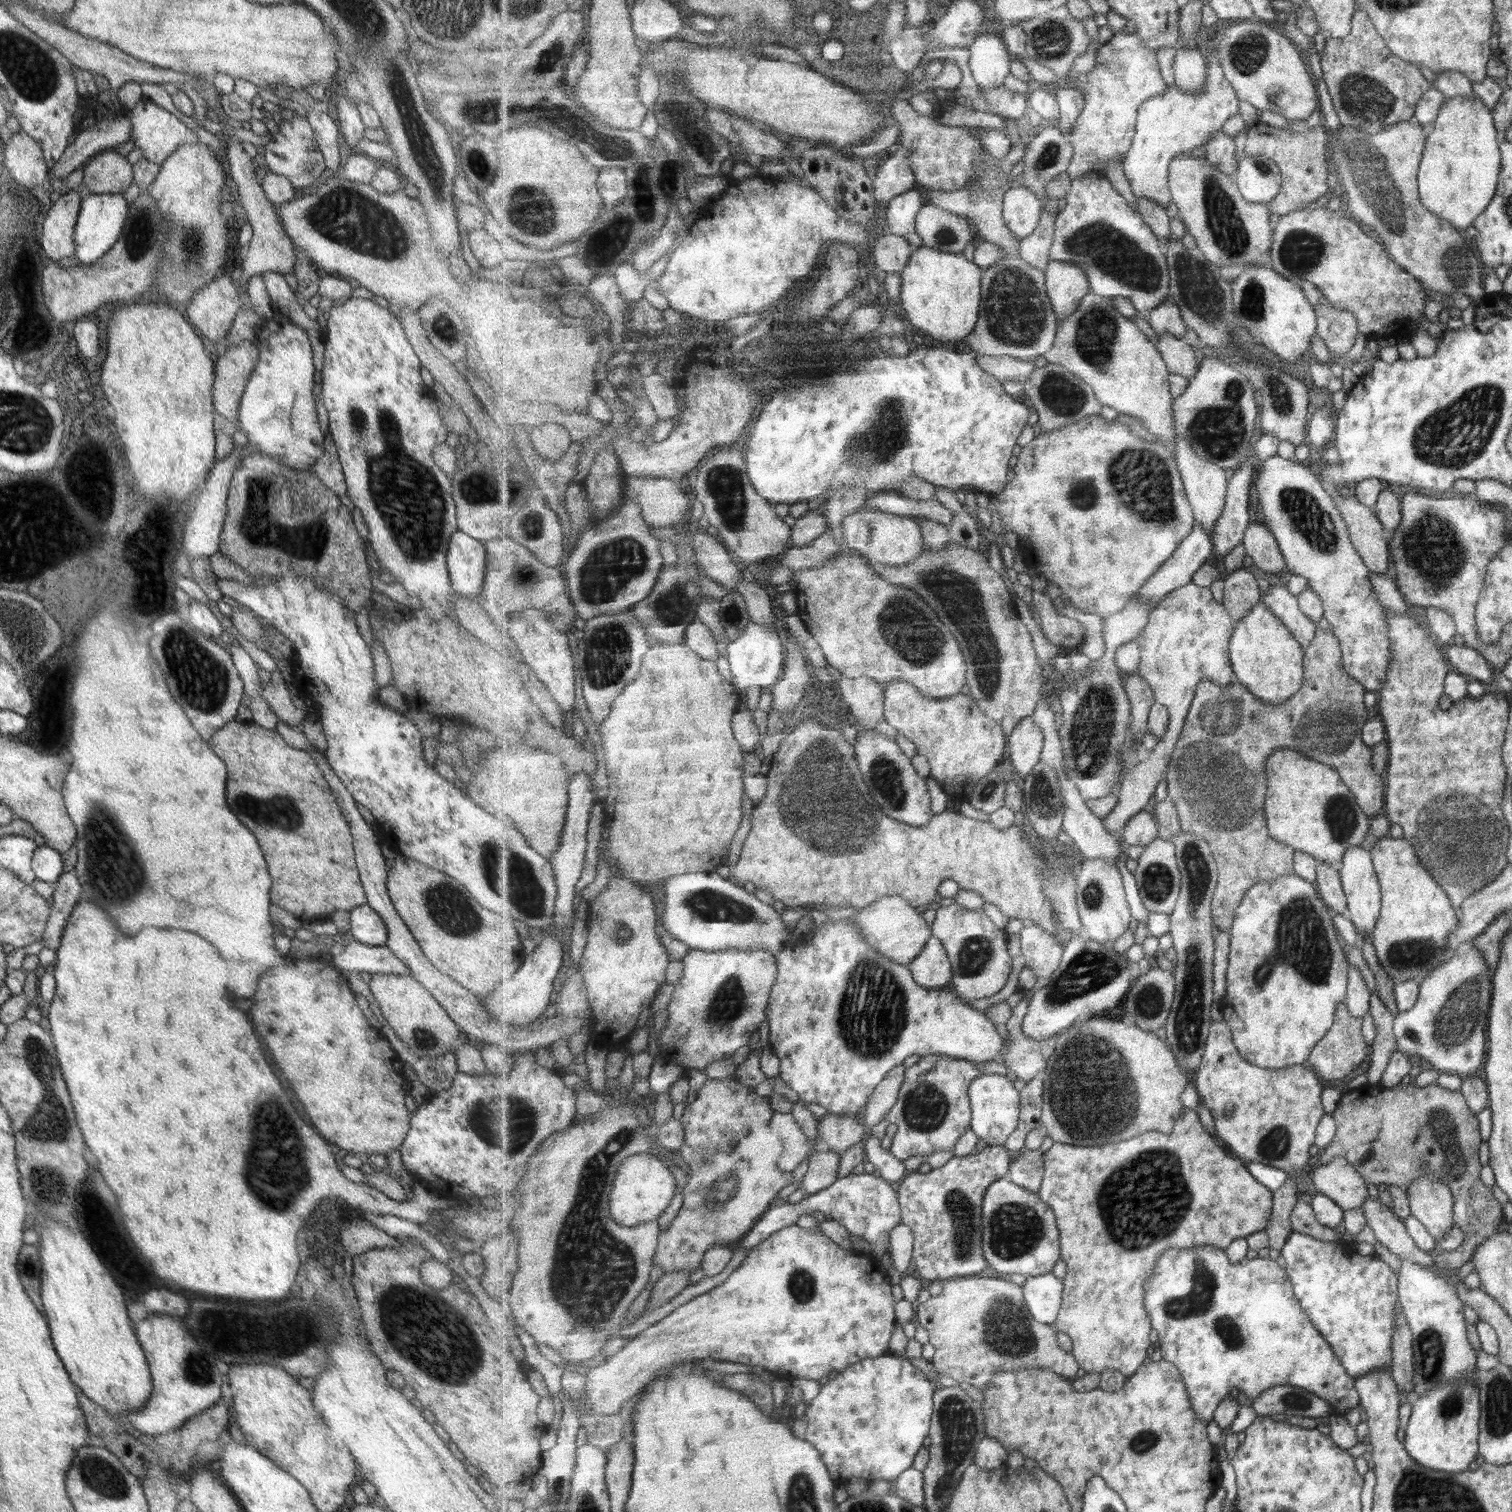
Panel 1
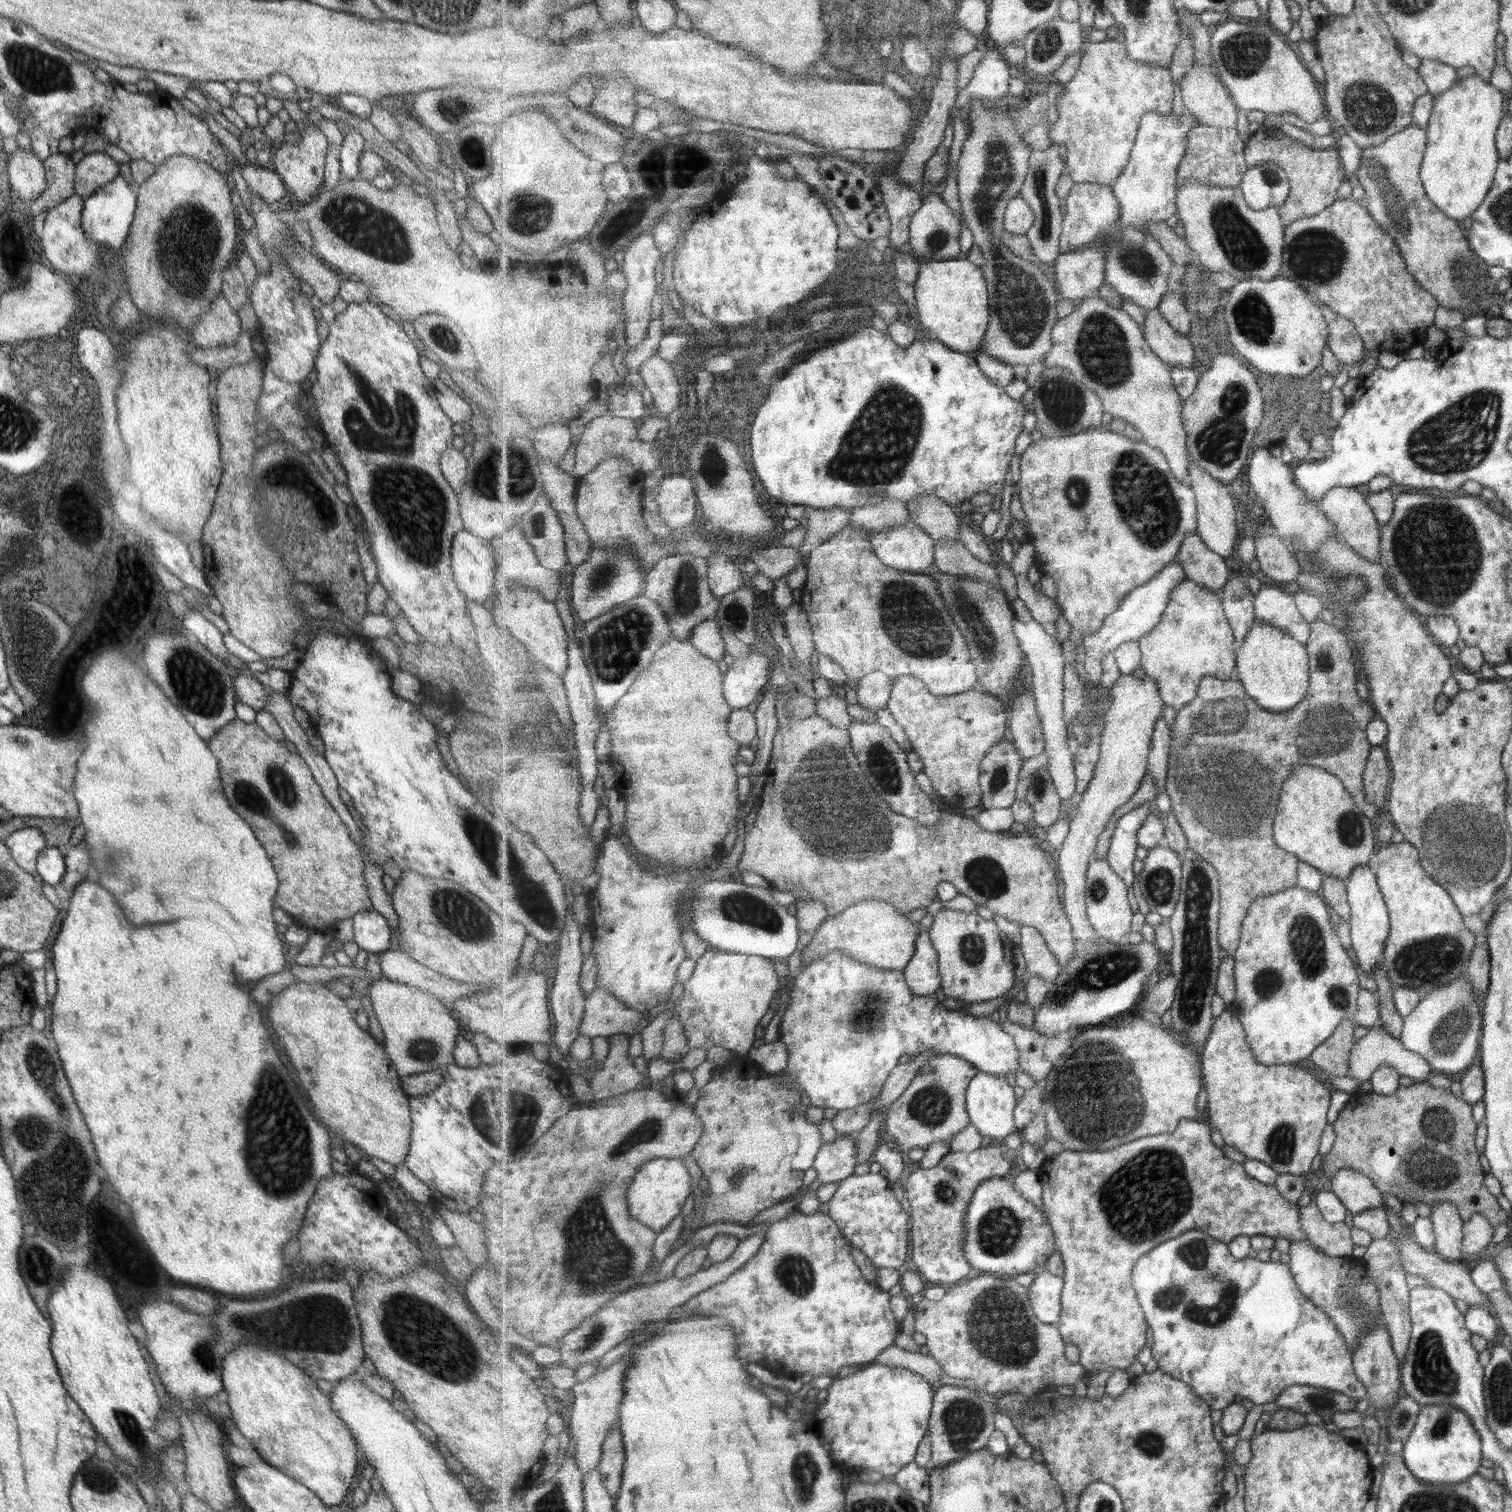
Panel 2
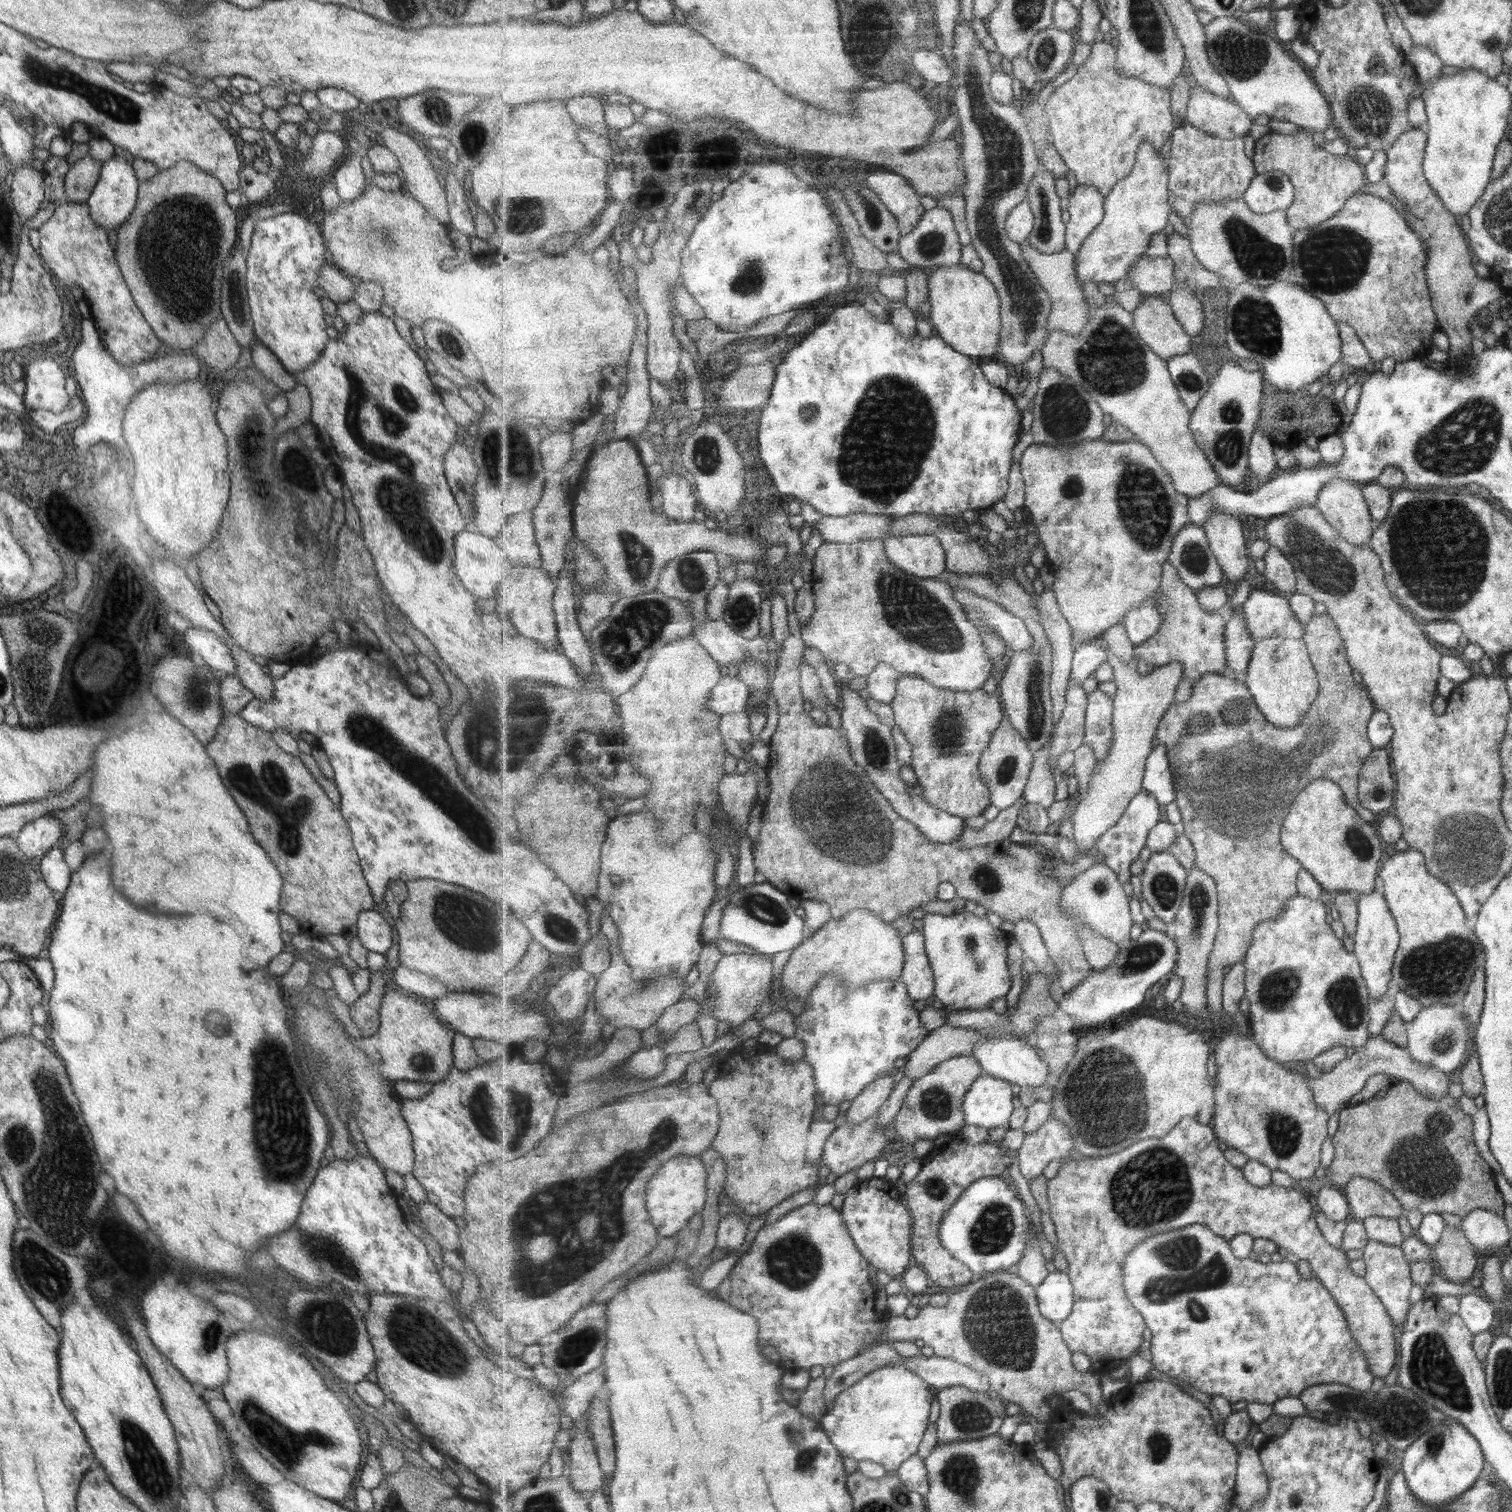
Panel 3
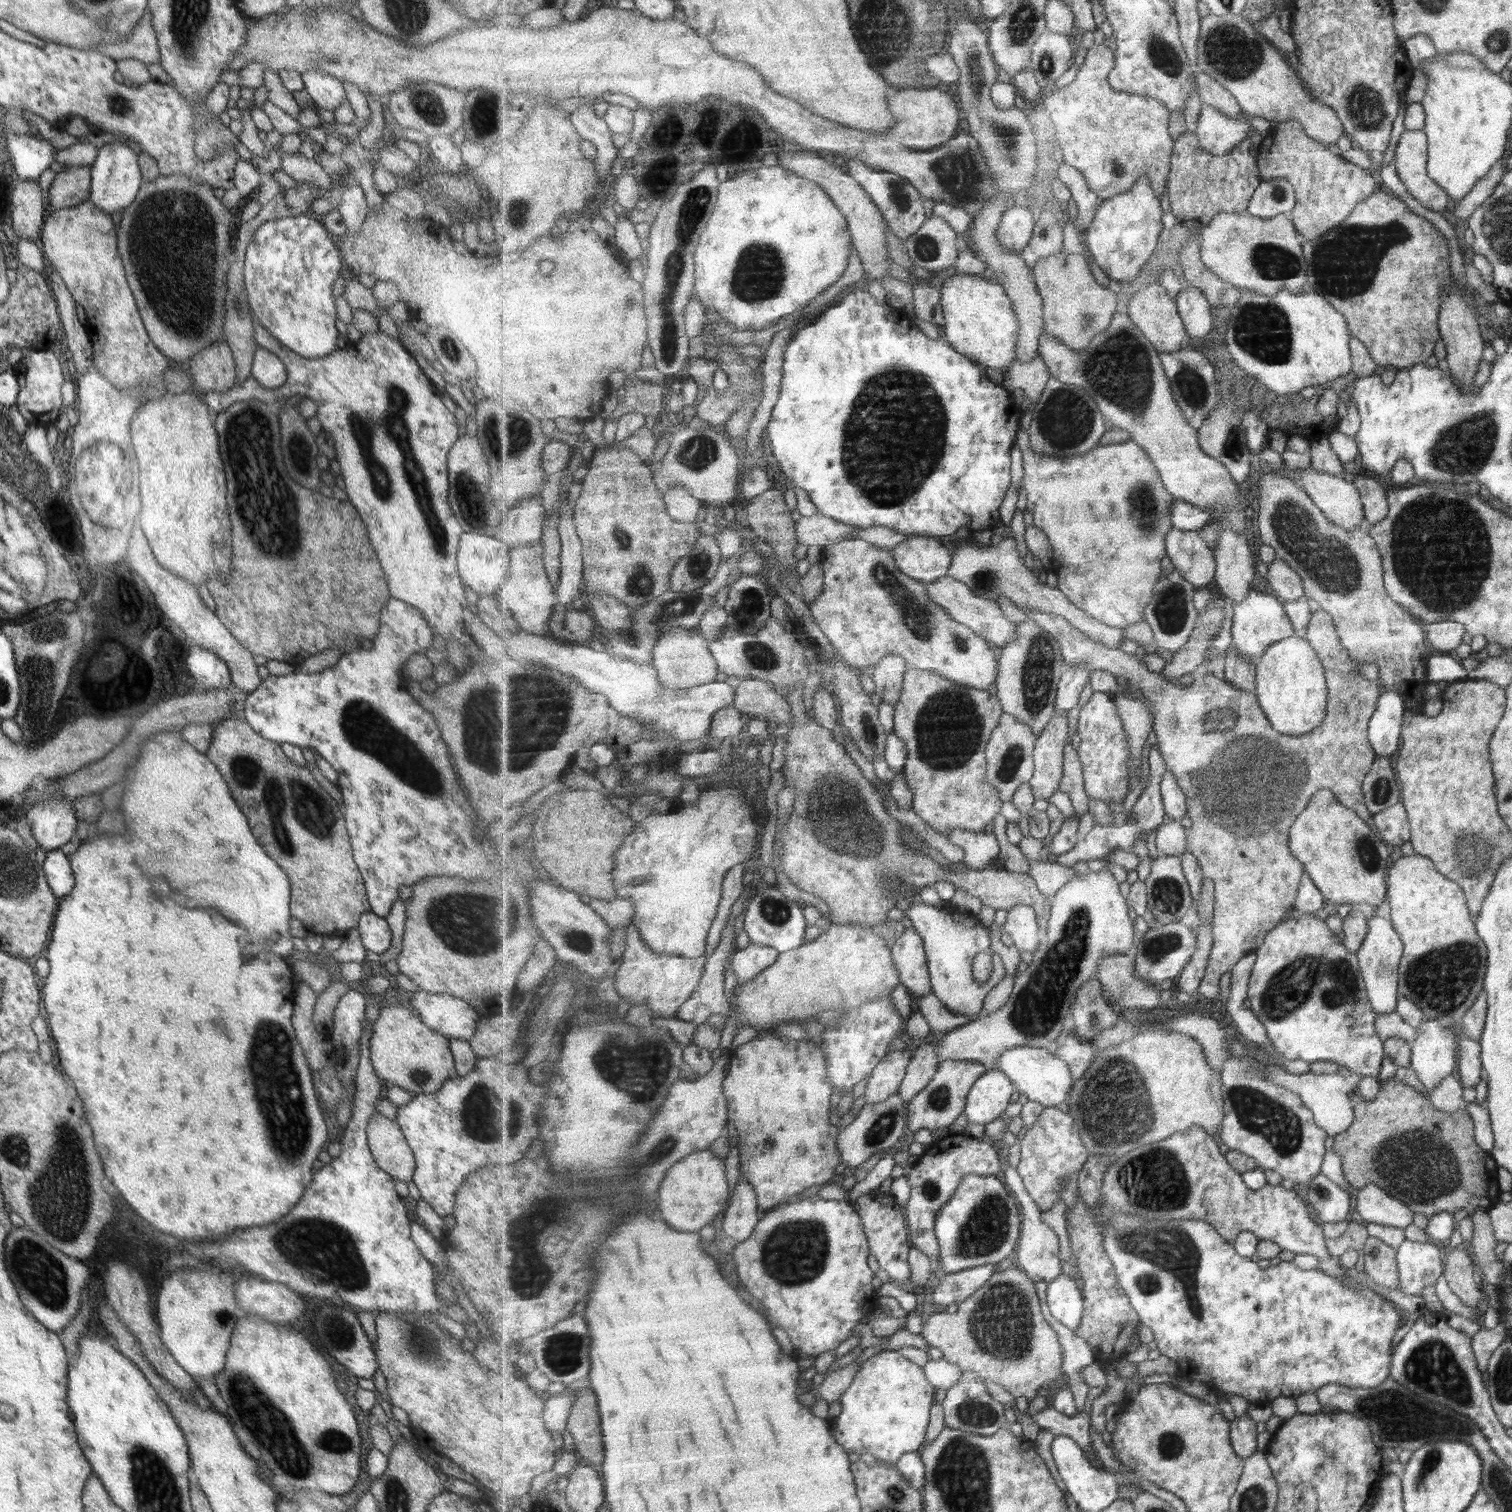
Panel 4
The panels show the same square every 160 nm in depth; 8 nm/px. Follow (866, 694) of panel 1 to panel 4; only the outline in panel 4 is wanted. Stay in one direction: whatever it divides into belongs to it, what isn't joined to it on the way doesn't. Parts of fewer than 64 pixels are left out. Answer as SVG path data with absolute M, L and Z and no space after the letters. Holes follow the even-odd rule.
M890 654L884 656L875 665L875 671L871 678L876 685L875 693L882 702L897 705L902 695L902 686L905 673L909 669L908 662L899 655Z

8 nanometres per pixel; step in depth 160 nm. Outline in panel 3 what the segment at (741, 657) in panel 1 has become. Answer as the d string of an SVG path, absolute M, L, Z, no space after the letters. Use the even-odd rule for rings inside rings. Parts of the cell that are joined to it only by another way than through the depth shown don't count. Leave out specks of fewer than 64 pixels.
M727 674L712 690L709 709L723 715L743 712L747 708L747 702L751 700L751 694L748 684L739 675L732 677Z

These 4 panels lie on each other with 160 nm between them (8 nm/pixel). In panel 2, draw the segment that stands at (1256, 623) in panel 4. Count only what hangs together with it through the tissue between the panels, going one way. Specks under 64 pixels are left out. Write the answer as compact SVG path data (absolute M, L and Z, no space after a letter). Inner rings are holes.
M1262 586L1256 594L1255 613L1256 620L1285 630L1300 644L1305 645L1311 634L1309 623L1299 615L1292 596L1282 592L1281 588Z

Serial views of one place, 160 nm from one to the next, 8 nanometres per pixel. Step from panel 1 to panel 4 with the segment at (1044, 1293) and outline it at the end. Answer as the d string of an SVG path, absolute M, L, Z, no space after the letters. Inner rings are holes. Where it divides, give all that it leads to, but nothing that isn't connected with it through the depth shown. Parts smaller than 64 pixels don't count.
M1060 1274L1047 1289L1047 1303L1052 1315L1070 1330L1081 1327L1085 1312L1085 1299L1073 1277Z

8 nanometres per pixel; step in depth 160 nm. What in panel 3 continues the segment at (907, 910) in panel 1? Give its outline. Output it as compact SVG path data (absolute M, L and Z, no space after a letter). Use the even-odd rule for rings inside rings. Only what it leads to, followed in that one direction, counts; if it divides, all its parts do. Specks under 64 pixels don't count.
M855 908L843 918L832 918L823 928L809 933L790 954L780 976L781 1008L787 1010L785 1006L792 996L807 1001L826 974L836 974L844 984L848 984L848 988L857 988L873 981L900 979L904 964L904 939L899 932L876 912Z

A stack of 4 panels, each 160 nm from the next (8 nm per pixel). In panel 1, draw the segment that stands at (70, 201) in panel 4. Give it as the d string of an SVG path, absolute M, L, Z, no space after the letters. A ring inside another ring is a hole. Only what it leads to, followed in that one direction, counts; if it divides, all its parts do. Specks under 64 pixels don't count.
M115 152L93 157L82 168L82 186L88 194L123 193L132 182L132 165Z

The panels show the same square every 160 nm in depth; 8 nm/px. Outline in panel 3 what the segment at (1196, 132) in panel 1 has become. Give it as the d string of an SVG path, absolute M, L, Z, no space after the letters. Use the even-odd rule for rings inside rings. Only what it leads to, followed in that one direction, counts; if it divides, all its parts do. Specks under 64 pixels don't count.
M1148 140L1140 146L1132 175L1120 180L1105 197L1105 218L1102 224L1086 239L1076 254L1076 269L1081 282L1092 280L1120 285L1130 276L1133 265L1149 248L1151 236L1164 233L1169 224L1169 164Z

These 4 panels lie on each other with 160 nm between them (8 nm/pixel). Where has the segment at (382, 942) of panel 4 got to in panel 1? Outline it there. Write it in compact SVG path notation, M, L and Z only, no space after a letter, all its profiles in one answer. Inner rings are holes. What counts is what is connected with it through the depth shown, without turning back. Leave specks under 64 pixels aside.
M366 904L349 911L349 930L353 939L367 946L384 946L386 926L380 916Z

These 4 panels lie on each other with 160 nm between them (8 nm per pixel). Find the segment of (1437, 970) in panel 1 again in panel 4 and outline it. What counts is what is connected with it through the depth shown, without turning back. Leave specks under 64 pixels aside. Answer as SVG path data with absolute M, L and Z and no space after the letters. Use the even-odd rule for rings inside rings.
M1423 1018L1415 1032L1416 1037L1410 1046L1409 1067L1423 1088L1431 1092L1437 1087L1437 1082L1450 1076L1455 1068L1458 1030Z

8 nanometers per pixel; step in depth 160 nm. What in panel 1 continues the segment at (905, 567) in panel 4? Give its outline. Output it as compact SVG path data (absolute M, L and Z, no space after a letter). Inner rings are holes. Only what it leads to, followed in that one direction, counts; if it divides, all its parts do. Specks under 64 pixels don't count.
M866 504L856 510L855 514L847 515L840 530L845 542L871 563L901 567L913 563L926 550L921 525L917 520L900 514L879 512L876 508L869 508Z

